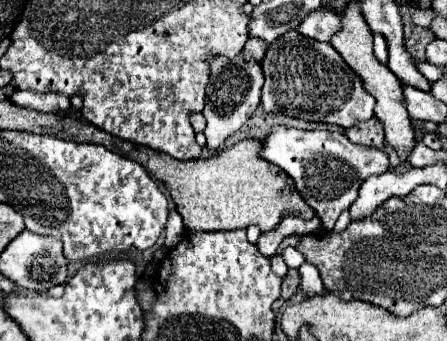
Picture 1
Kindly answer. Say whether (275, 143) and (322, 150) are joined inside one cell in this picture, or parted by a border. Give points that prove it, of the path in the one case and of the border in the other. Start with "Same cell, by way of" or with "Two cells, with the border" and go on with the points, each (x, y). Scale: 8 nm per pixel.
Same cell, by way of (299, 146)

